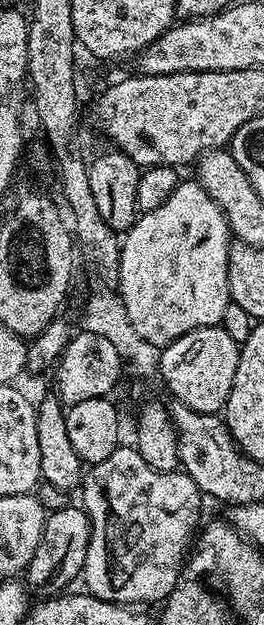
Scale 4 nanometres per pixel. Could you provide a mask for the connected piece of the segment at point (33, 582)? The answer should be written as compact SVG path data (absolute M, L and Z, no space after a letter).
M80 506L65 508L54 507L45 517L43 538L39 538L39 550L35 550L35 558L25 568L23 580L30 589L38 588L41 594L57 594L73 579L80 577L84 570L84 559L87 558L89 535L93 525L89 521L85 509Z

